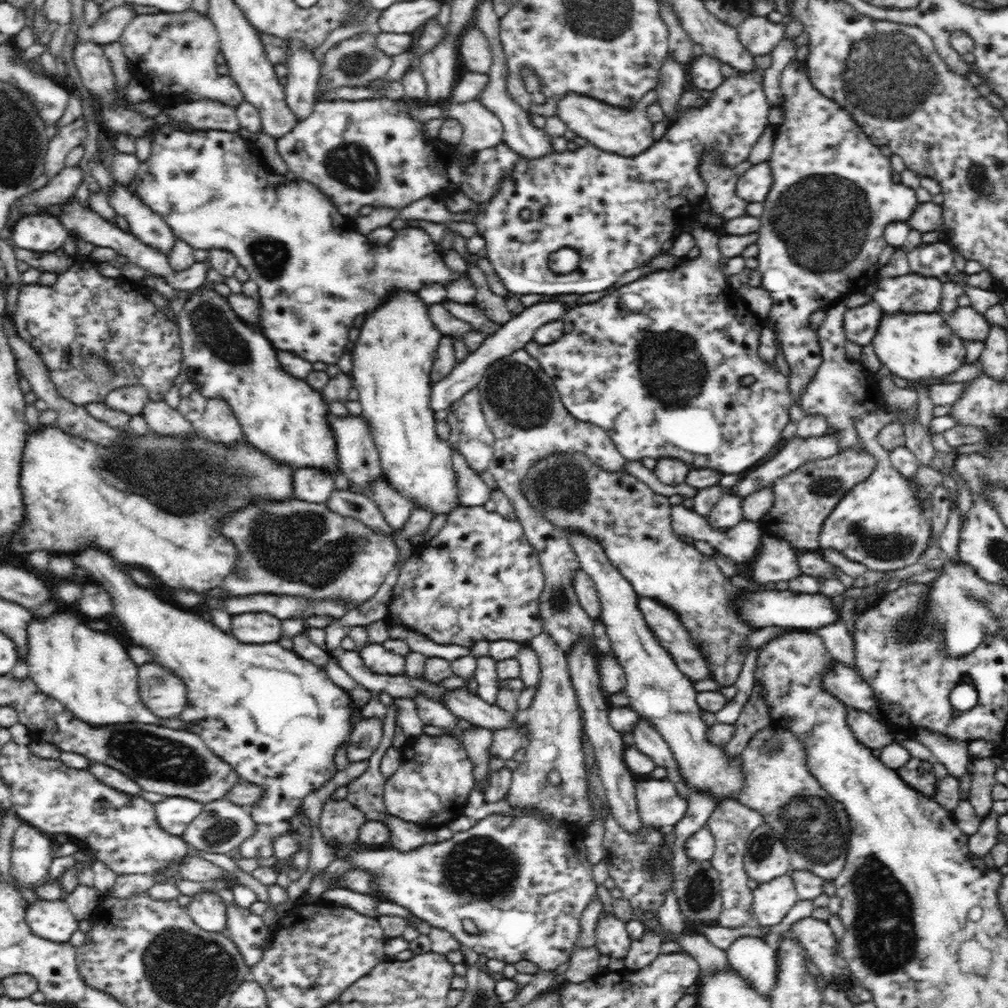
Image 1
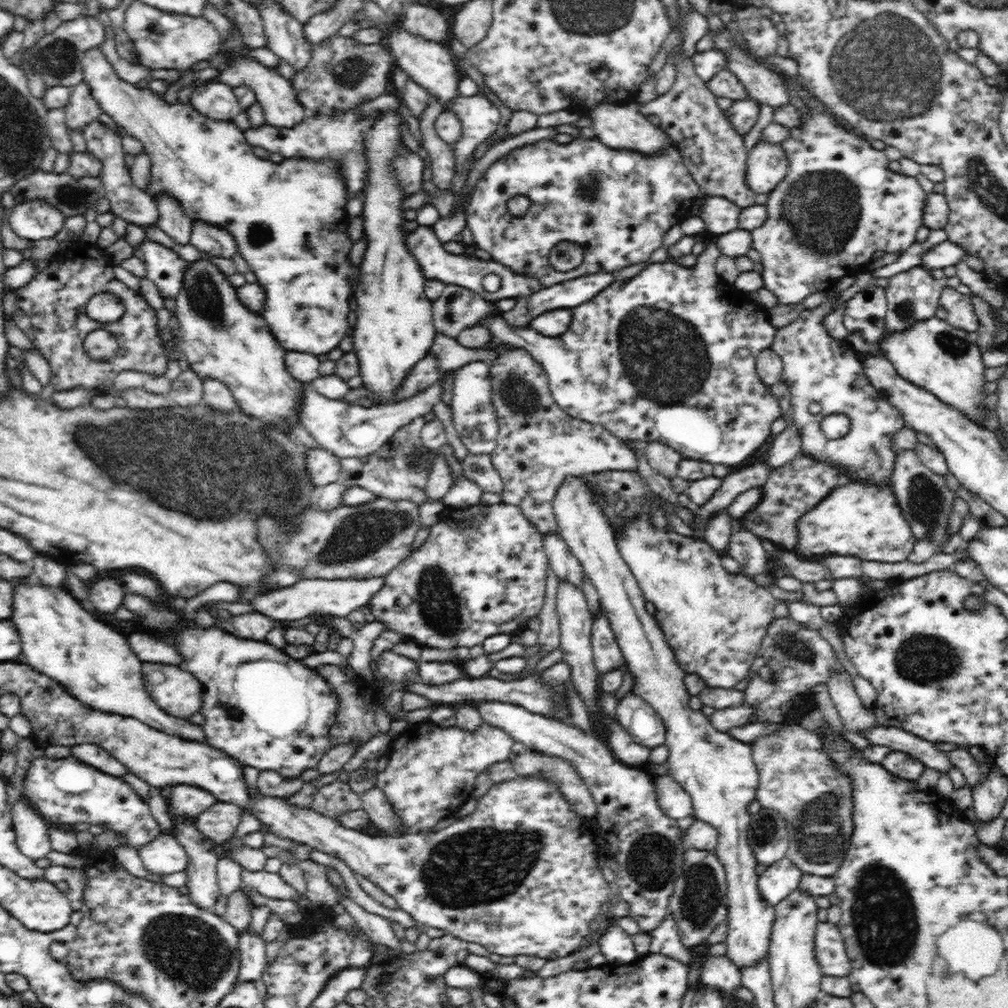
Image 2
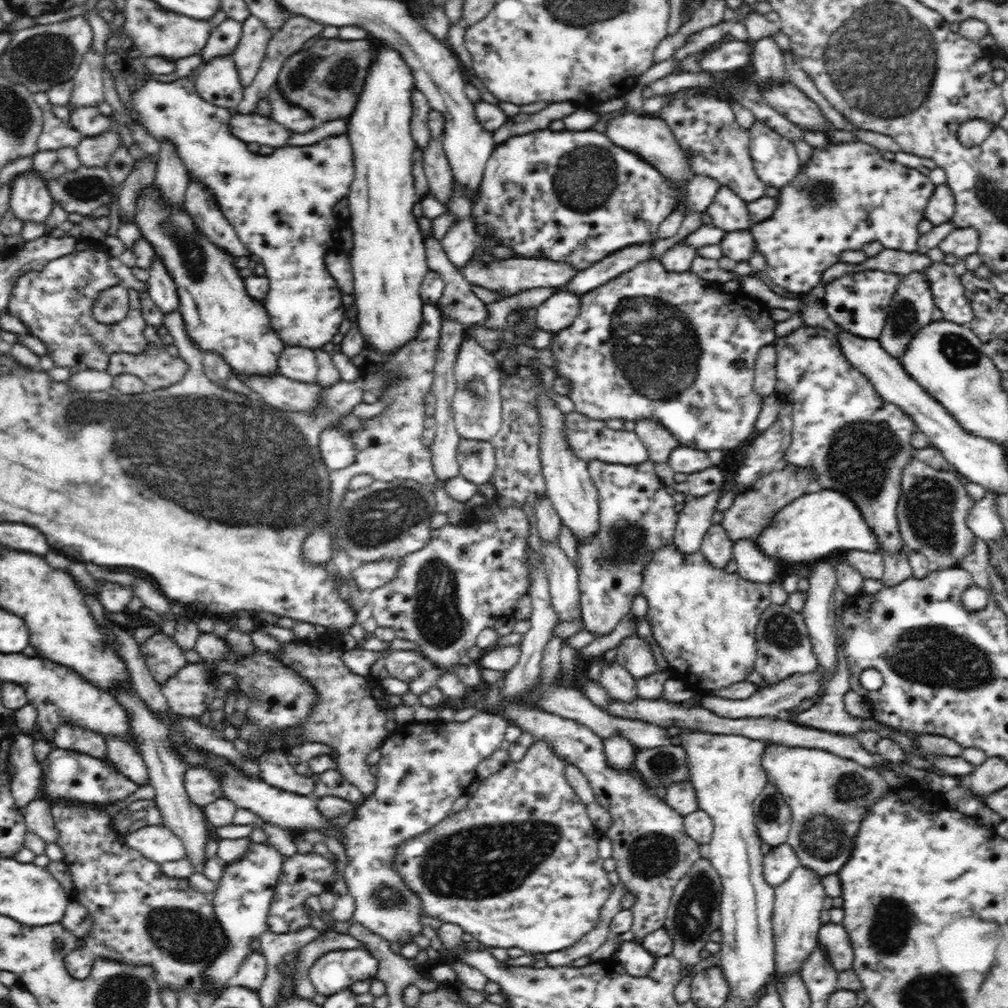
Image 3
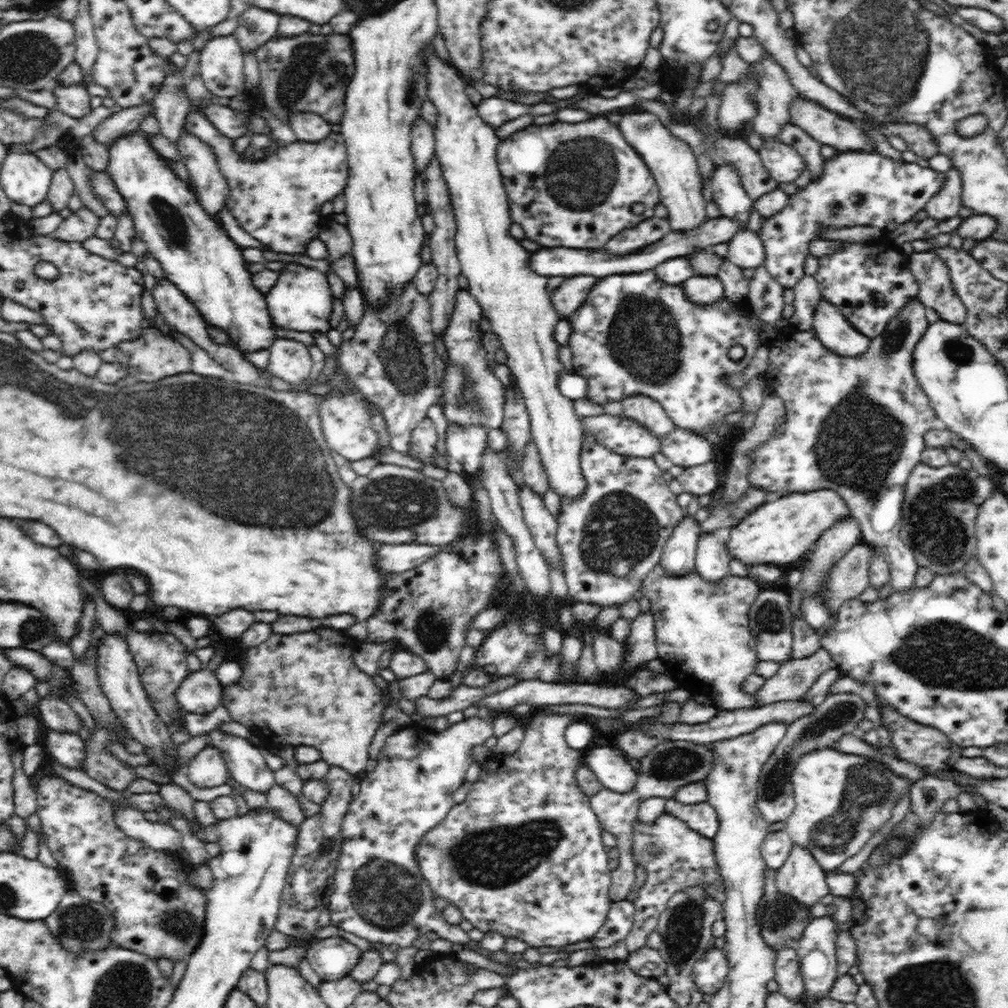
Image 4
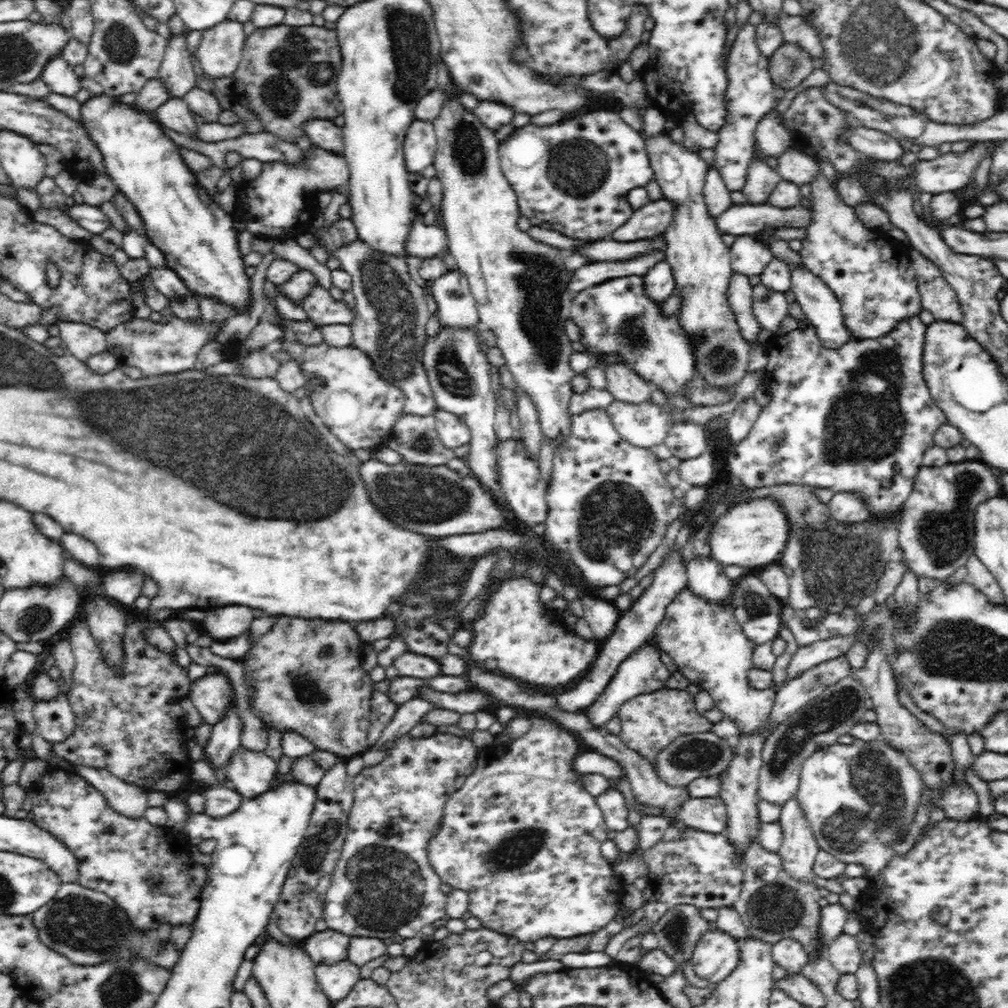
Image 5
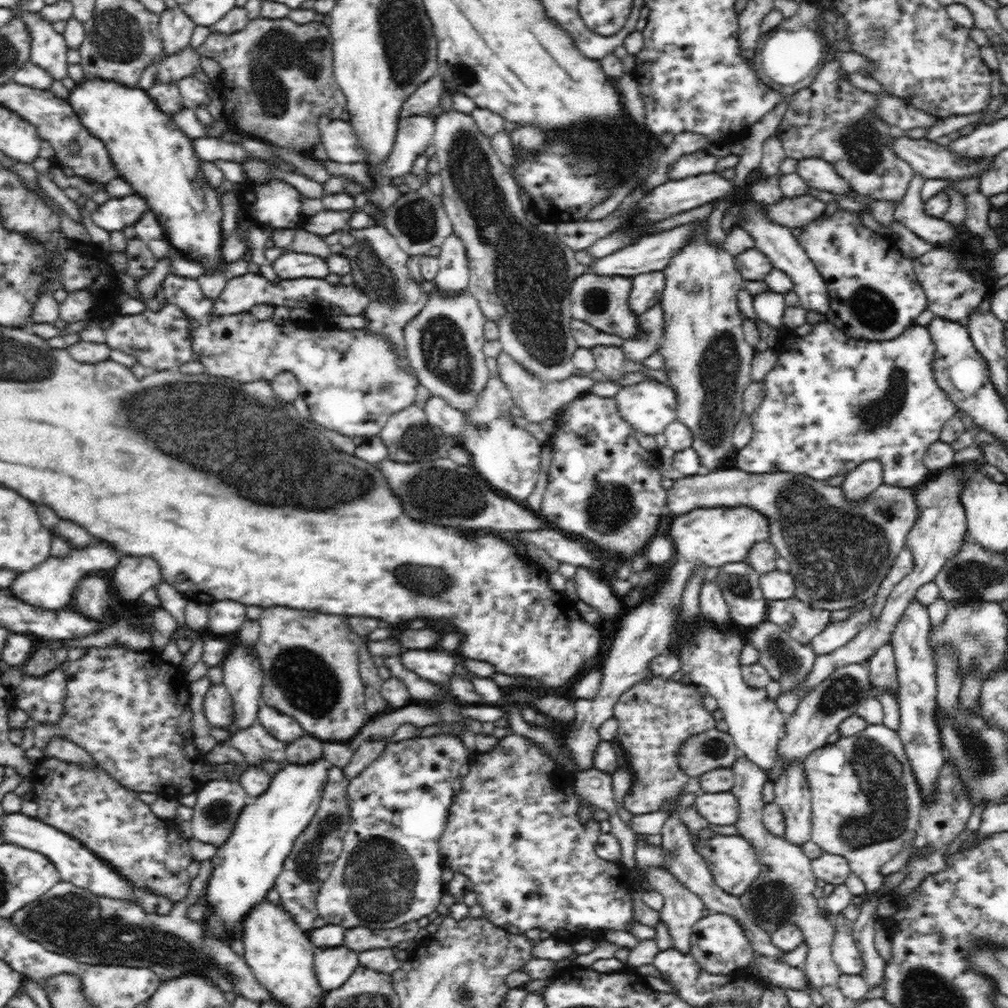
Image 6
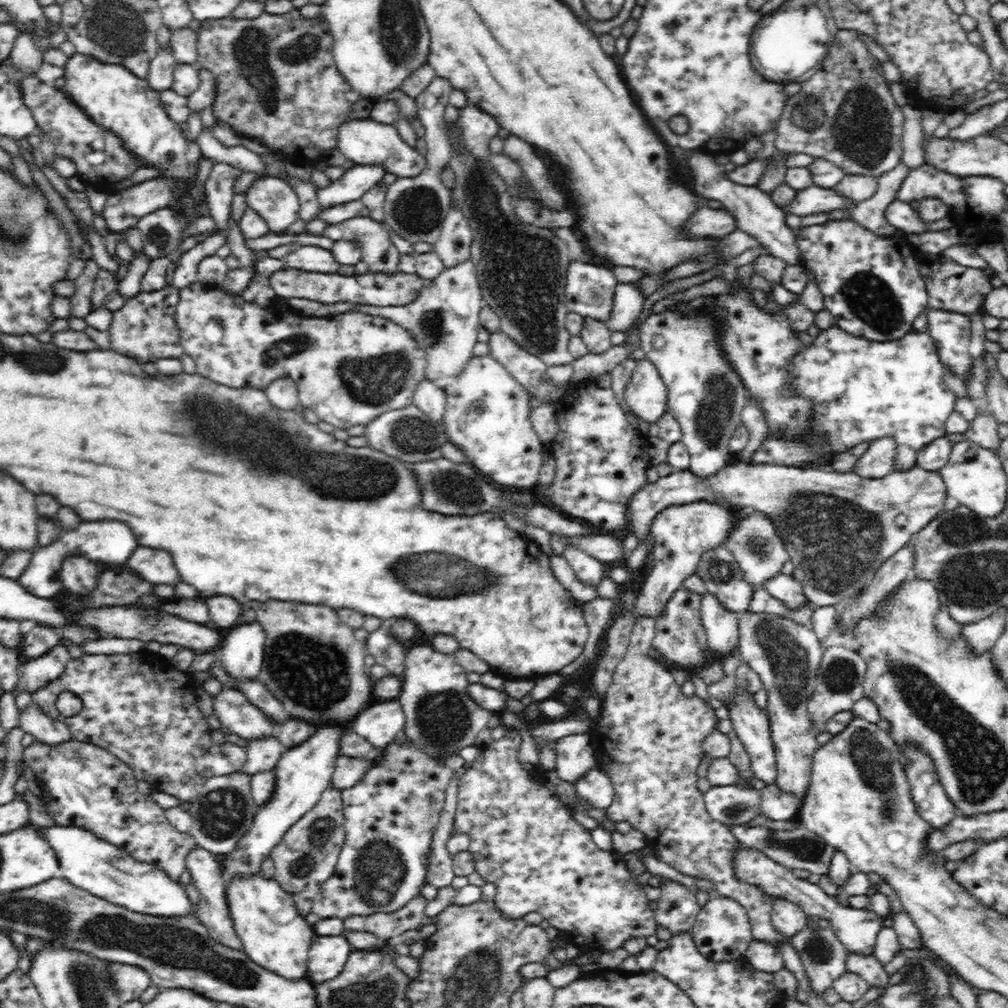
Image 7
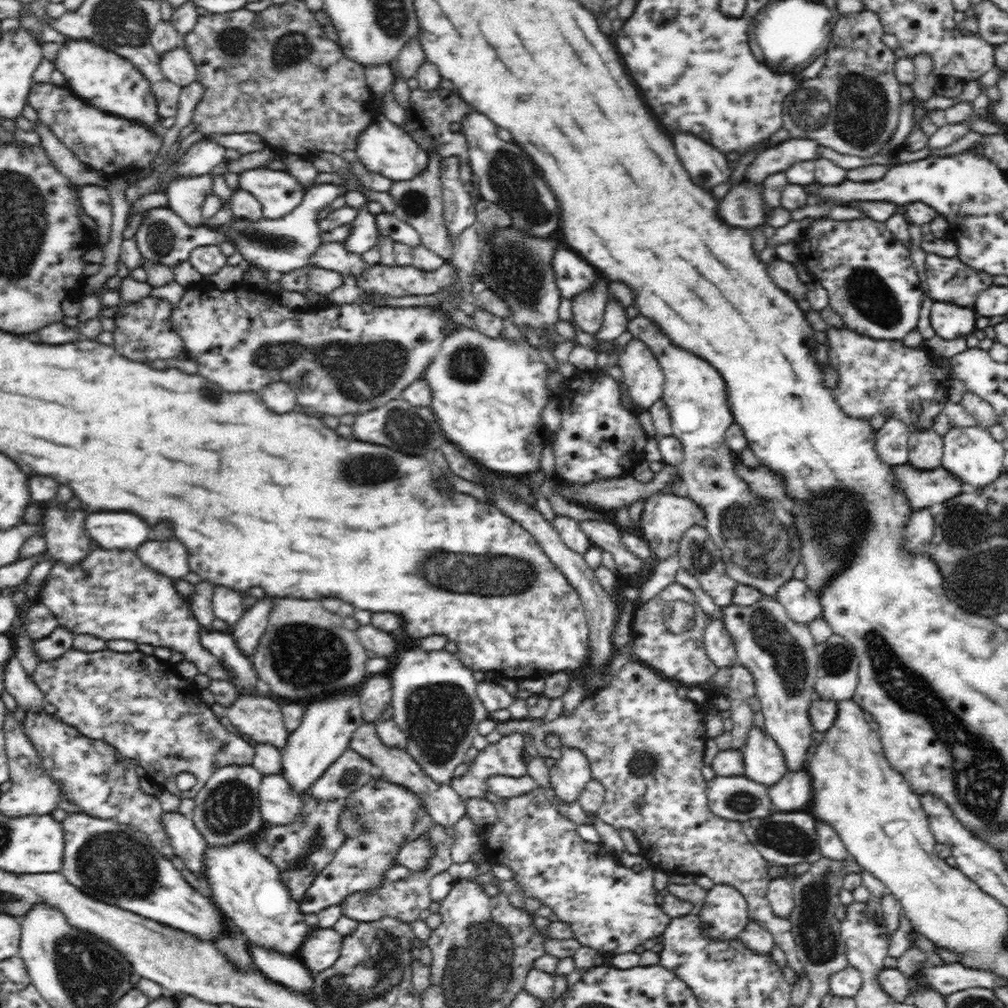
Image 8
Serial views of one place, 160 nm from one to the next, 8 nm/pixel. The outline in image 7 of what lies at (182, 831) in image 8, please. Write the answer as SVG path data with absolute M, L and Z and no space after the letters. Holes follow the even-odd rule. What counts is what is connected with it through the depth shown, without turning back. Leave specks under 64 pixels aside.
M200 846L192 848L190 854L185 859L186 870L191 874L191 882L199 890L200 900L195 905L197 918L202 921L202 925L208 930L211 938L217 939L223 946L234 950L243 951L242 942L237 938L233 921L226 902L226 880L223 874L221 857Z

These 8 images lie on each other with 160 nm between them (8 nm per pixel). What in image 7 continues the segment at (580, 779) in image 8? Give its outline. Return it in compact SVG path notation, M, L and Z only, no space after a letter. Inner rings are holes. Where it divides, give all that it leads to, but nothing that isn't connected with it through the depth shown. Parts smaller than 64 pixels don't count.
M590 733L568 735L555 741L558 776L566 782L576 782L595 766L594 748L590 746Z

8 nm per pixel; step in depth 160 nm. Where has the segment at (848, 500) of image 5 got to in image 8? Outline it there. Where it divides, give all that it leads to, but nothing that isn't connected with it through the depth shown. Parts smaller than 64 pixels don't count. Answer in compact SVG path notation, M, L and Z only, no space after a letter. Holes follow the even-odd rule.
M886 419L876 433L878 457L882 458L886 465L906 465L909 459L909 436L909 428L902 420Z

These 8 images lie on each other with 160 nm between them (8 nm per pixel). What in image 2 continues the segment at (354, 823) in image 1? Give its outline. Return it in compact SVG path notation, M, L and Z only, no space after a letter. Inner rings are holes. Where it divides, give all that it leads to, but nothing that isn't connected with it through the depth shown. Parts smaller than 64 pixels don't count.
M338 779L316 791L311 807L337 820L340 814L360 810L362 805L361 795L354 792L348 783Z

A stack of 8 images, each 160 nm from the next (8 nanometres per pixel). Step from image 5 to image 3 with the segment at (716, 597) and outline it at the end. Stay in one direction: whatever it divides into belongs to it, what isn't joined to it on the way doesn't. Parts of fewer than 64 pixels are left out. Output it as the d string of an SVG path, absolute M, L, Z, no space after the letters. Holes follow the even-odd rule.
M712 525L704 535L700 553L708 560L708 563L724 570L728 562L733 559L734 543L723 530L722 525Z

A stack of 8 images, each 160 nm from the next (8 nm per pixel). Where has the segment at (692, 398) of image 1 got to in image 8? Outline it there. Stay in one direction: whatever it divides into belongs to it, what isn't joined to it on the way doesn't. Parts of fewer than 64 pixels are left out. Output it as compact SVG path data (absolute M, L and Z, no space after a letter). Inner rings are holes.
M554 250L551 253L550 266L554 269L554 279L561 296L568 300L582 290L590 290L599 278L591 264L578 258L570 250Z

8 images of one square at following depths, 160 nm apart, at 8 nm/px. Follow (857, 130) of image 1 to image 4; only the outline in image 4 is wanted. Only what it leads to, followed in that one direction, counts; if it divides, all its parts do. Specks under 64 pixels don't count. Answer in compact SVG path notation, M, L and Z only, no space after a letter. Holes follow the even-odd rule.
M837 151L836 154L829 159L825 159L825 166L823 168L822 174L817 179L811 179L806 187L800 190L800 192L791 194L789 196L789 201L786 207L784 207L780 212L774 214L774 216L768 217L760 227L760 230L756 232L757 236L762 240L765 248L765 259L763 262L764 267L768 269L768 273L772 278L778 281L778 284L782 285L786 288L794 288L794 284L798 284L800 282L800 278L804 276L804 262L806 262L806 256L811 254L810 245L813 244L813 241L821 239L820 230L822 228L826 228L829 226L830 228L852 228L852 226L876 226L876 228L880 228L882 232L892 232L895 228L898 228L898 224L906 224L906 222L910 222L914 216L916 216L916 212L920 212L920 210L924 210L928 201L933 198L934 195L937 194L938 191L942 190L945 186L945 173L938 173L930 167L920 167L917 163L908 163L901 159L892 159L890 157L886 157L877 152L870 151Z

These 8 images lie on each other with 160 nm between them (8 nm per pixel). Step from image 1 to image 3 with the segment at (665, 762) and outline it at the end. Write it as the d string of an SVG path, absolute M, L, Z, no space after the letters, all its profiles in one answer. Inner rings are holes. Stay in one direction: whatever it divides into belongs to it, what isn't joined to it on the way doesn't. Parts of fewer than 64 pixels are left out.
M600 658L600 664L602 668L599 682L606 689L609 698L621 700L621 702L630 702L638 698L636 679L623 666L620 666L618 660L607 665Z

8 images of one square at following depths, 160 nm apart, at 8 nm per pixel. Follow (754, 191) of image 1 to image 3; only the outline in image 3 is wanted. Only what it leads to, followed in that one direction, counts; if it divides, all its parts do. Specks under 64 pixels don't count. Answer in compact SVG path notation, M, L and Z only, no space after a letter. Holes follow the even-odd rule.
M757 120L749 128L750 156L758 178L768 187L783 187L798 174L800 158L794 143Z

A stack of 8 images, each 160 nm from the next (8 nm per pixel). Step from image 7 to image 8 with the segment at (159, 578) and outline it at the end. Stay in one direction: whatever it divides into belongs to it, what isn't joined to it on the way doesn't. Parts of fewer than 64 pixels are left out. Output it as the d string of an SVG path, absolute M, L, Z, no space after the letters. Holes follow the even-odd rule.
M178 540L146 541L136 549L136 553L144 564L166 577L184 579L190 571L188 552Z

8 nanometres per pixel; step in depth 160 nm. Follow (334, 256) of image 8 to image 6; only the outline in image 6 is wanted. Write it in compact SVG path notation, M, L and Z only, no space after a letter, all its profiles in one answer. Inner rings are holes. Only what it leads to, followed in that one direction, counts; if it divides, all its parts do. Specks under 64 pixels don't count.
M286 250L272 263L272 266L277 276L282 280L302 277L322 277L325 279L329 273L327 260L292 250Z

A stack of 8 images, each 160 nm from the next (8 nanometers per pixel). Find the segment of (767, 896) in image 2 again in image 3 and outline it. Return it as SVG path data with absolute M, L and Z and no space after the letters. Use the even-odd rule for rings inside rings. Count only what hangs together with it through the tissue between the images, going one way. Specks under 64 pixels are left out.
M786 842L776 848L770 848L770 852L763 856L765 881L772 888L776 888L801 865L795 850Z

